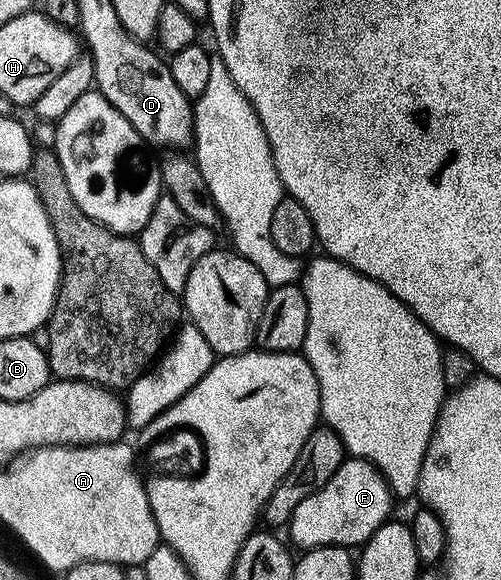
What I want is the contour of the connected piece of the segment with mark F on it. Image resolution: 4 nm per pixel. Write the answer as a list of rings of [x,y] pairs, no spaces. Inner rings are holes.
[[[347,458],[331,474],[331,482],[323,490],[315,490],[311,498],[303,498],[291,514],[287,533],[298,544],[298,549],[322,548],[339,544],[342,546],[364,545],[366,540],[390,519],[395,497],[385,475],[371,462]]]

